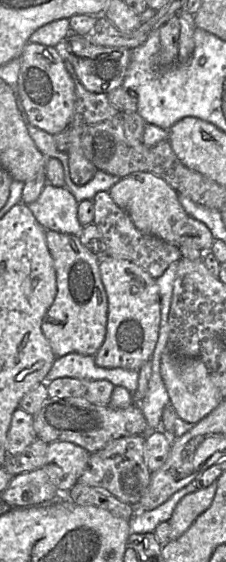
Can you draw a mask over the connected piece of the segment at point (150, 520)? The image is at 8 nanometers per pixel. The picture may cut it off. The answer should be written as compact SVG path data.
M190 483L175 492L166 502L157 508L147 512L137 512L128 521L130 533L153 533L158 524L167 522L170 519L176 505L181 499L196 490L195 485Z

